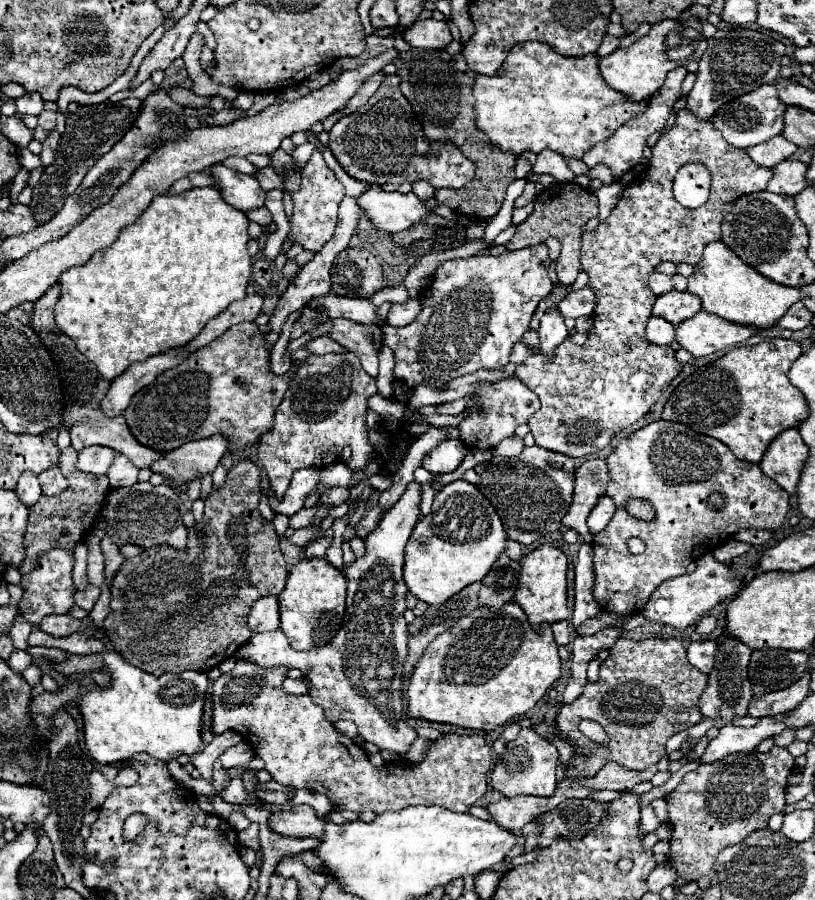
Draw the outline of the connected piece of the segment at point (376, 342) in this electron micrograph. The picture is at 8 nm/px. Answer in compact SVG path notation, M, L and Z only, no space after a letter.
M328 318L330 338L346 350L358 354L362 368L370 376L378 376L378 350L382 346L382 328L366 326L346 318Z

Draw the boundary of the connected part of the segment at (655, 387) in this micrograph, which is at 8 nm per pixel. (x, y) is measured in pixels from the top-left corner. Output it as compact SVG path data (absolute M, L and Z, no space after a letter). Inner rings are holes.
M682 108L676 114L672 128L658 138L652 148L652 160L648 168L636 176L622 192L618 204L610 212L608 220L600 222L596 230L582 236L582 268L590 276L590 286L598 294L598 306L592 314L594 326L590 330L588 340L582 346L576 346L570 338L566 338L556 350L556 360L548 362L544 356L534 354L524 360L516 368L516 376L538 394L542 408L528 420L530 432L538 446L566 454L570 458L584 458L594 454L610 444L610 440L636 420L640 420L650 408L658 402L666 386L674 380L674 376L682 370L682 364L676 362L674 350L670 346L654 346L646 340L646 324L652 316L652 304L656 296L646 286L648 274L656 264L670 260L674 264L688 262L696 264L702 256L702 250L708 242L720 240L720 222L724 216L724 204L736 200L736 196L752 194L758 190L766 190L766 182L770 180L770 170L752 164L746 150L730 146L720 130L712 126L710 120L700 120L692 110ZM686 162L702 162L712 174L710 198L700 208L684 208L672 196L672 180L676 170Z

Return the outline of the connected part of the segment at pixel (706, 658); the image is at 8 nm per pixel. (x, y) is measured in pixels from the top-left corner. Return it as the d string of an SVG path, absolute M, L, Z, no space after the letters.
M694 640L688 646L688 660L702 672L710 672L714 664L714 652L716 652L716 642L714 640Z

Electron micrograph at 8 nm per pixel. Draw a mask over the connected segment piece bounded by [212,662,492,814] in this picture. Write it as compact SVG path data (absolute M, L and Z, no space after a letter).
M238 662L236 668L228 674L222 674L212 686L212 700L214 700L214 724L212 730L222 734L224 730L236 730L244 736L244 740L254 748L256 756L266 762L266 770L272 778L280 784L288 784L294 788L308 788L312 792L320 792L330 798L330 802L342 810L352 812L366 812L372 810L374 814L382 812L398 812L402 808L424 804L424 806L446 806L454 812L466 812L480 796L484 796L488 788L488 776L492 767L491 749L480 734L442 734L436 740L430 740L426 746L424 758L418 764L400 766L394 762L376 768L368 754L356 746L348 736L334 730L334 726L324 718L322 708L310 700L308 694L304 696L288 696L282 690L282 682L288 674L286 672L264 672L264 668L256 668L254 662Z

